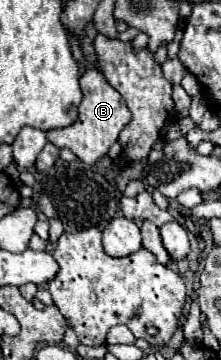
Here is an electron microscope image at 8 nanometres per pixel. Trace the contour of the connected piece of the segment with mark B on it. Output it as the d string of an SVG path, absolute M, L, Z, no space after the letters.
M88 67L84 75L80 77L80 89L82 89L82 103L78 107L78 121L70 127L64 129L52 129L48 131L48 141L54 143L60 149L70 149L80 161L94 165L100 157L108 153L112 143L116 143L120 131L128 125L130 121L130 111L126 107L126 101L122 95L108 85L108 81L102 77L102 73L94 67Z

